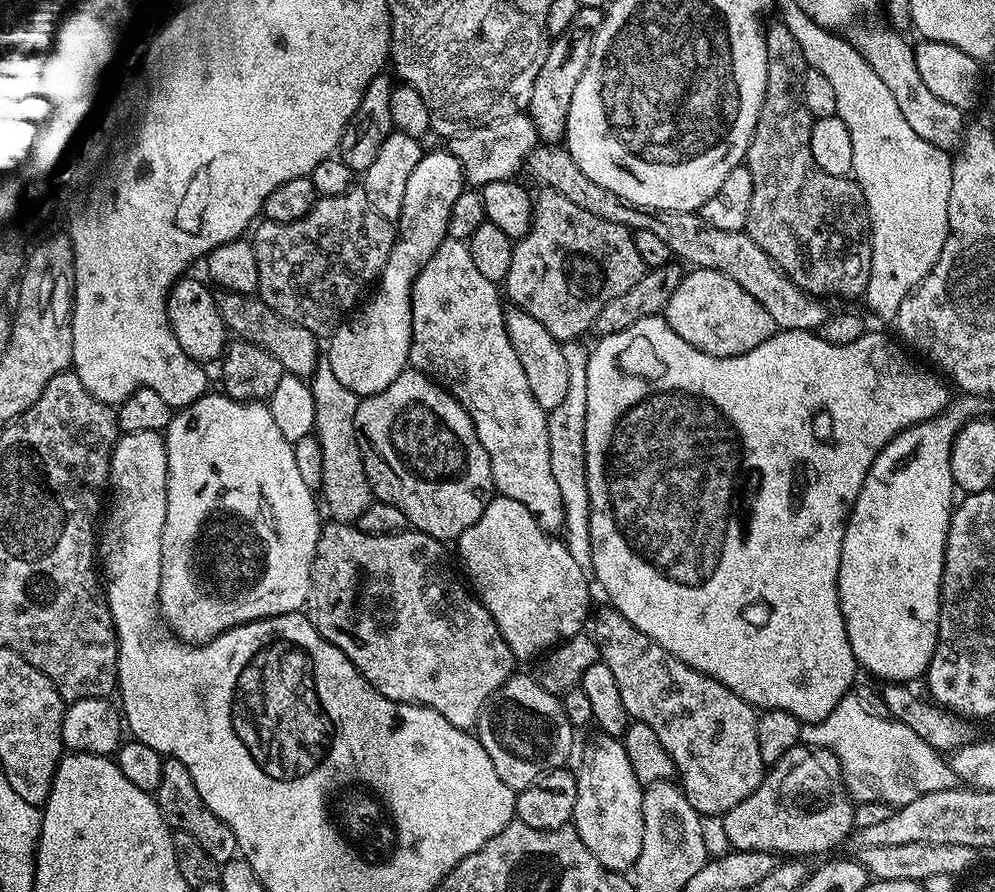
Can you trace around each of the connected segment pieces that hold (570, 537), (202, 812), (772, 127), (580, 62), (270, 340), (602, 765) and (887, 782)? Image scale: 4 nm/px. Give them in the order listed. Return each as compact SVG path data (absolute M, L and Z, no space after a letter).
M565 341L562 354L568 367L568 394L554 410L549 411L547 433L550 434L550 470L562 493L564 527L562 536L570 556L580 567L583 576L595 579L593 551L590 545L590 496L586 482L585 430L586 430L586 369L589 349L581 341Z
M171 758L165 759L162 766L162 782L158 782L158 790L154 795L168 827L198 838L202 850L206 850L206 854L214 858L217 866L237 859L238 849L234 830L230 830L230 826L226 826L226 822L222 822L222 818L218 818L218 814L214 814L214 810L210 810L206 802L202 802L202 794L198 794L198 786L194 786L194 778L190 778L190 770L186 770L182 762Z
M783 22L768 24L764 41L768 55L766 94L746 163L754 174L748 236L804 292L817 298L863 297L870 282L872 223L860 185L848 176L826 174L810 154L813 117L802 102L805 62L802 46Z
M598 8L581 11L578 23L569 28L567 32L562 33L561 36L555 37L548 45L546 63L538 72L538 79L534 82L534 94L530 94L530 102L526 109L527 115L532 117L543 143L556 146L565 139L574 89L577 88L578 81L582 79L582 74L590 62L594 39L593 30L599 28L604 18L605 13Z
M224 292L219 297L218 303L222 318L233 337L246 342L254 342L254 346L262 346L262 350L274 354L274 358L278 358L278 362L282 362L287 375L305 378L316 375L316 369L322 360L322 348L320 352L321 341L310 330L282 318L256 296Z
M596 734L584 748L580 772L575 773L576 801L571 827L582 838L586 850L611 872L627 873L635 869L638 854L642 854L644 829L644 788L634 778L630 758L626 758L623 739Z
M849 694L845 696L844 700L838 702L838 706L834 706L834 710L830 710L830 714L826 714L826 718L813 724L801 723L800 726L800 739L803 743L813 744L819 748L829 748L840 760L844 786L848 789L848 795L852 797L853 801L860 802L863 796L867 801L862 805L859 803L853 809L853 823L859 829L872 826L878 818L878 811L876 812L873 804L892 804L888 806L909 804L914 802L914 798L922 798L922 794L954 788L958 784L957 776L949 761L939 751L923 741L902 721L895 720L888 714L881 715L871 712L856 697L856 694Z

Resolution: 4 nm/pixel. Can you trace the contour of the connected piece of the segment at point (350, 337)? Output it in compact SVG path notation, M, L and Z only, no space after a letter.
M441 148L425 153L407 182L403 212L398 221L398 239L371 296L333 332L326 362L342 386L358 398L388 389L403 373L412 345L412 290L426 264L448 235L450 212L466 190L464 167L452 152Z

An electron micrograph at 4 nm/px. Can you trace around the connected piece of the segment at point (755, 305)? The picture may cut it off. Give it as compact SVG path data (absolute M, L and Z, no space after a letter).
M692 268L689 273L689 276L688 273L681 275L678 290L674 290L662 315L674 334L686 338L690 346L711 356L741 356L754 350L754 346L762 346L762 342L777 331L762 302L754 302L754 298L750 298L738 282L726 278L726 274L705 268Z

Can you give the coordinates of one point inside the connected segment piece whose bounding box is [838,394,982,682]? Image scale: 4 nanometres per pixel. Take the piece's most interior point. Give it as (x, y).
(889, 576)

